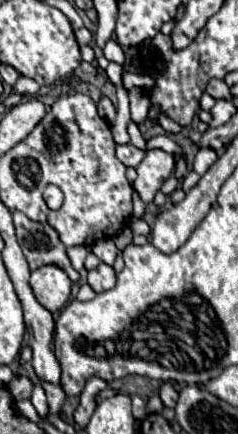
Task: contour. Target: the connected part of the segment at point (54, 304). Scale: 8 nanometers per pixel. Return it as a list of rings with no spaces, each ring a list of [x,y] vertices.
[[[54,264],[36,268],[30,276],[30,286],[34,290],[36,300],[52,314],[60,312],[66,306],[72,292],[70,276]]]

